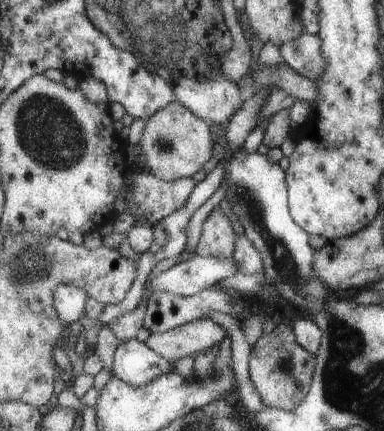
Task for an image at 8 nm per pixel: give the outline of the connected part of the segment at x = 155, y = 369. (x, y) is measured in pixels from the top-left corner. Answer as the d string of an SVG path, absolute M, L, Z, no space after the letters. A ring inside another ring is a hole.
M137 338L119 342L111 371L131 386L141 386L159 375L174 372L167 358Z

